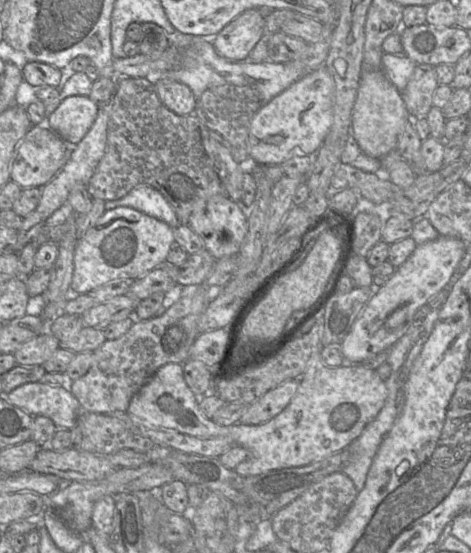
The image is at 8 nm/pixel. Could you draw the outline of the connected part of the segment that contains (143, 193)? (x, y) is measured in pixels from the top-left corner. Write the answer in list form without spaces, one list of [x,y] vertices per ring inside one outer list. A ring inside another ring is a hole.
[[[138,185],[123,198],[105,203],[106,211],[117,207],[133,208],[165,222],[172,228],[176,228],[180,224],[176,213],[164,196],[148,185]]]

